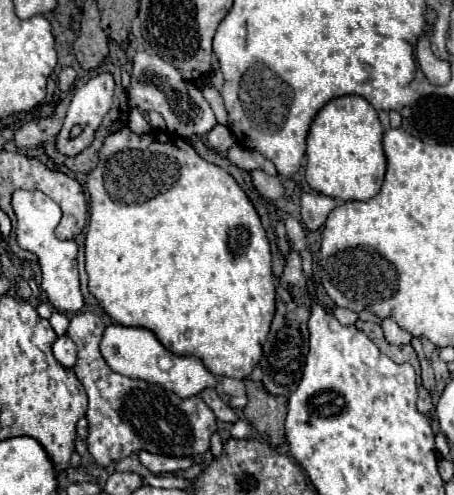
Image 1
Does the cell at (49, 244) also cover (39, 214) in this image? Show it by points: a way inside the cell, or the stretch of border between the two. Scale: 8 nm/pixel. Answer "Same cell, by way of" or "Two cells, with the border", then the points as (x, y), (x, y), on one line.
Same cell, by way of (39, 229)

